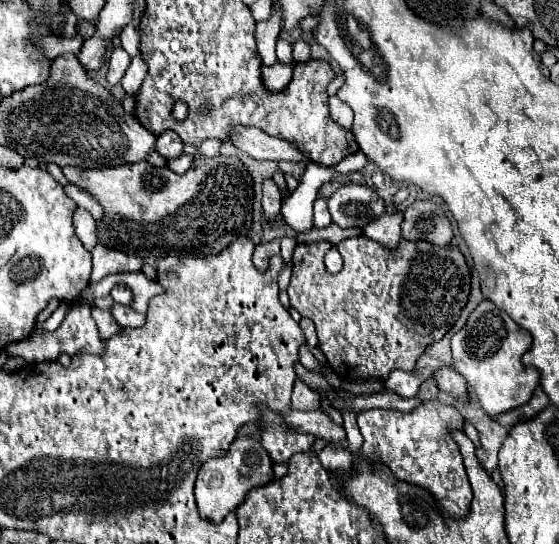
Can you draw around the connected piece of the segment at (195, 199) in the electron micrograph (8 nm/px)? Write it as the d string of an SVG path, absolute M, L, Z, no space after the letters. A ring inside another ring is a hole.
M196 155L194 165L184 175L176 175L168 167L164 167L162 171L158 167L152 167L150 163L134 163L134 165L104 167L104 169L64 167L62 173L72 185L78 185L84 191L88 191L104 207L104 217L96 221L98 241L106 249L116 249L126 255L136 255L144 259L150 257L160 259L168 255L206 257L220 253L222 247L228 247L236 237L248 235L252 225L252 211L250 211L252 177L236 157L218 155L208 159Z

